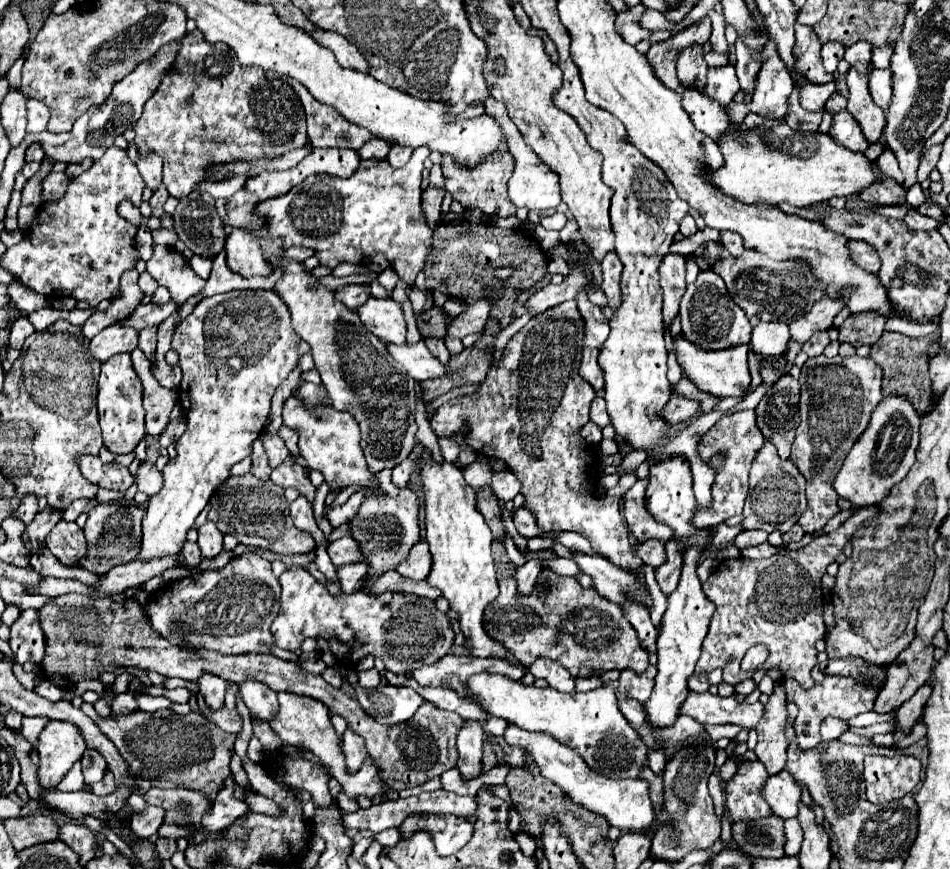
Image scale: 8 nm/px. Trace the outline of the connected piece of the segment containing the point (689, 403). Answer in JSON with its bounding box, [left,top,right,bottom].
[666,396,700,424]

